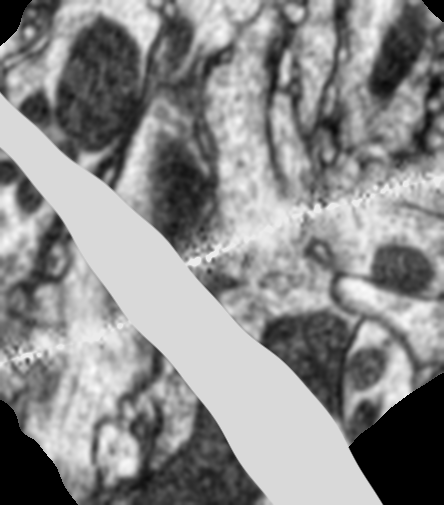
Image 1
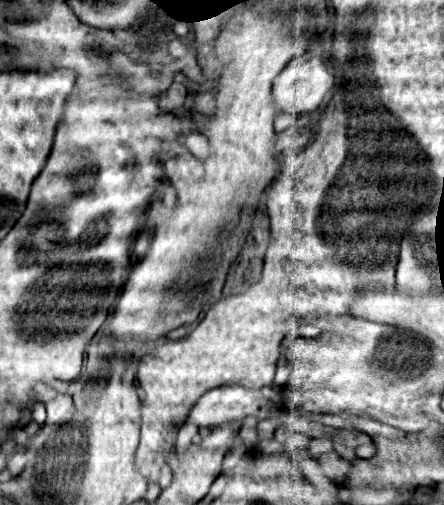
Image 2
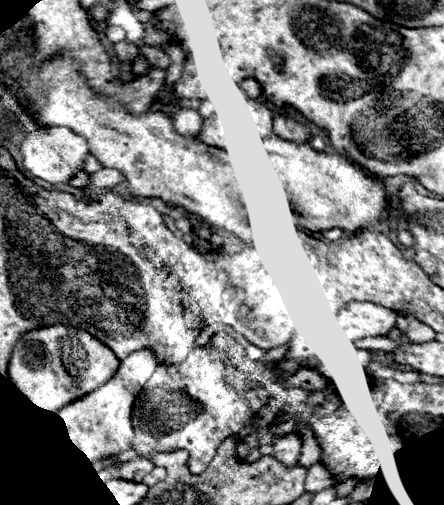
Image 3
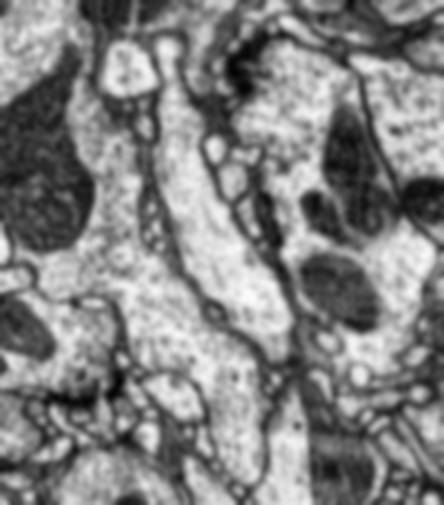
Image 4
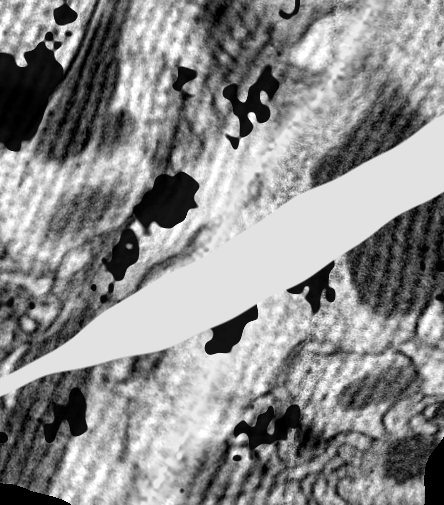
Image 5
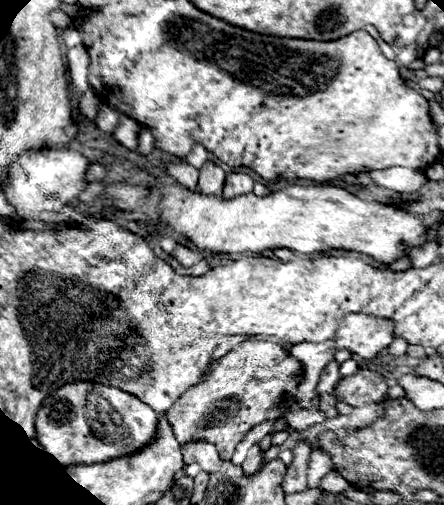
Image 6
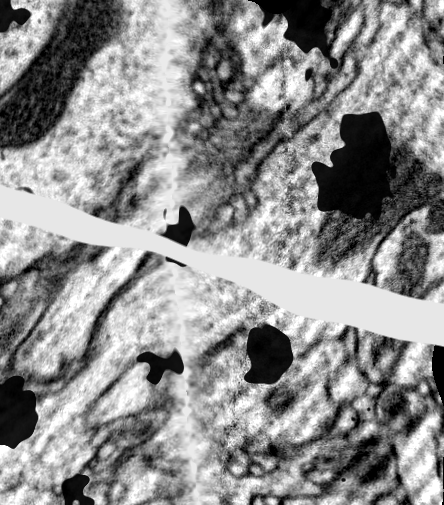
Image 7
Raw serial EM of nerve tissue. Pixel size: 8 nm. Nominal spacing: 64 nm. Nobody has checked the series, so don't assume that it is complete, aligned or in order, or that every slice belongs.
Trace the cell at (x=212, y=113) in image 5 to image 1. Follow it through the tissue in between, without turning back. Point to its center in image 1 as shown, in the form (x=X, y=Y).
(x=46, y=307)

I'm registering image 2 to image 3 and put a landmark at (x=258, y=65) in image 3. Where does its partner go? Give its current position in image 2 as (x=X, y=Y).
(x=148, y=152)

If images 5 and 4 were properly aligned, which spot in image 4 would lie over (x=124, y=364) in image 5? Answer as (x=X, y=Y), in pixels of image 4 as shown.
(x=287, y=402)

